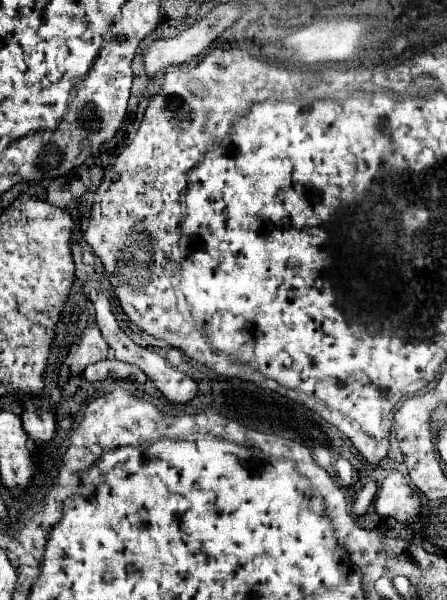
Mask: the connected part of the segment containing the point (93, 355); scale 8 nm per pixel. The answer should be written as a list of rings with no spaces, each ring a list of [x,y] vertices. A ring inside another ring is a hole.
[[[97,326],[85,328],[83,334],[81,334],[77,352],[75,352],[75,360],[71,364],[71,372],[73,374],[83,374],[85,366],[95,364],[99,360],[105,360],[107,356],[109,356],[109,346],[103,340],[99,328]]]

